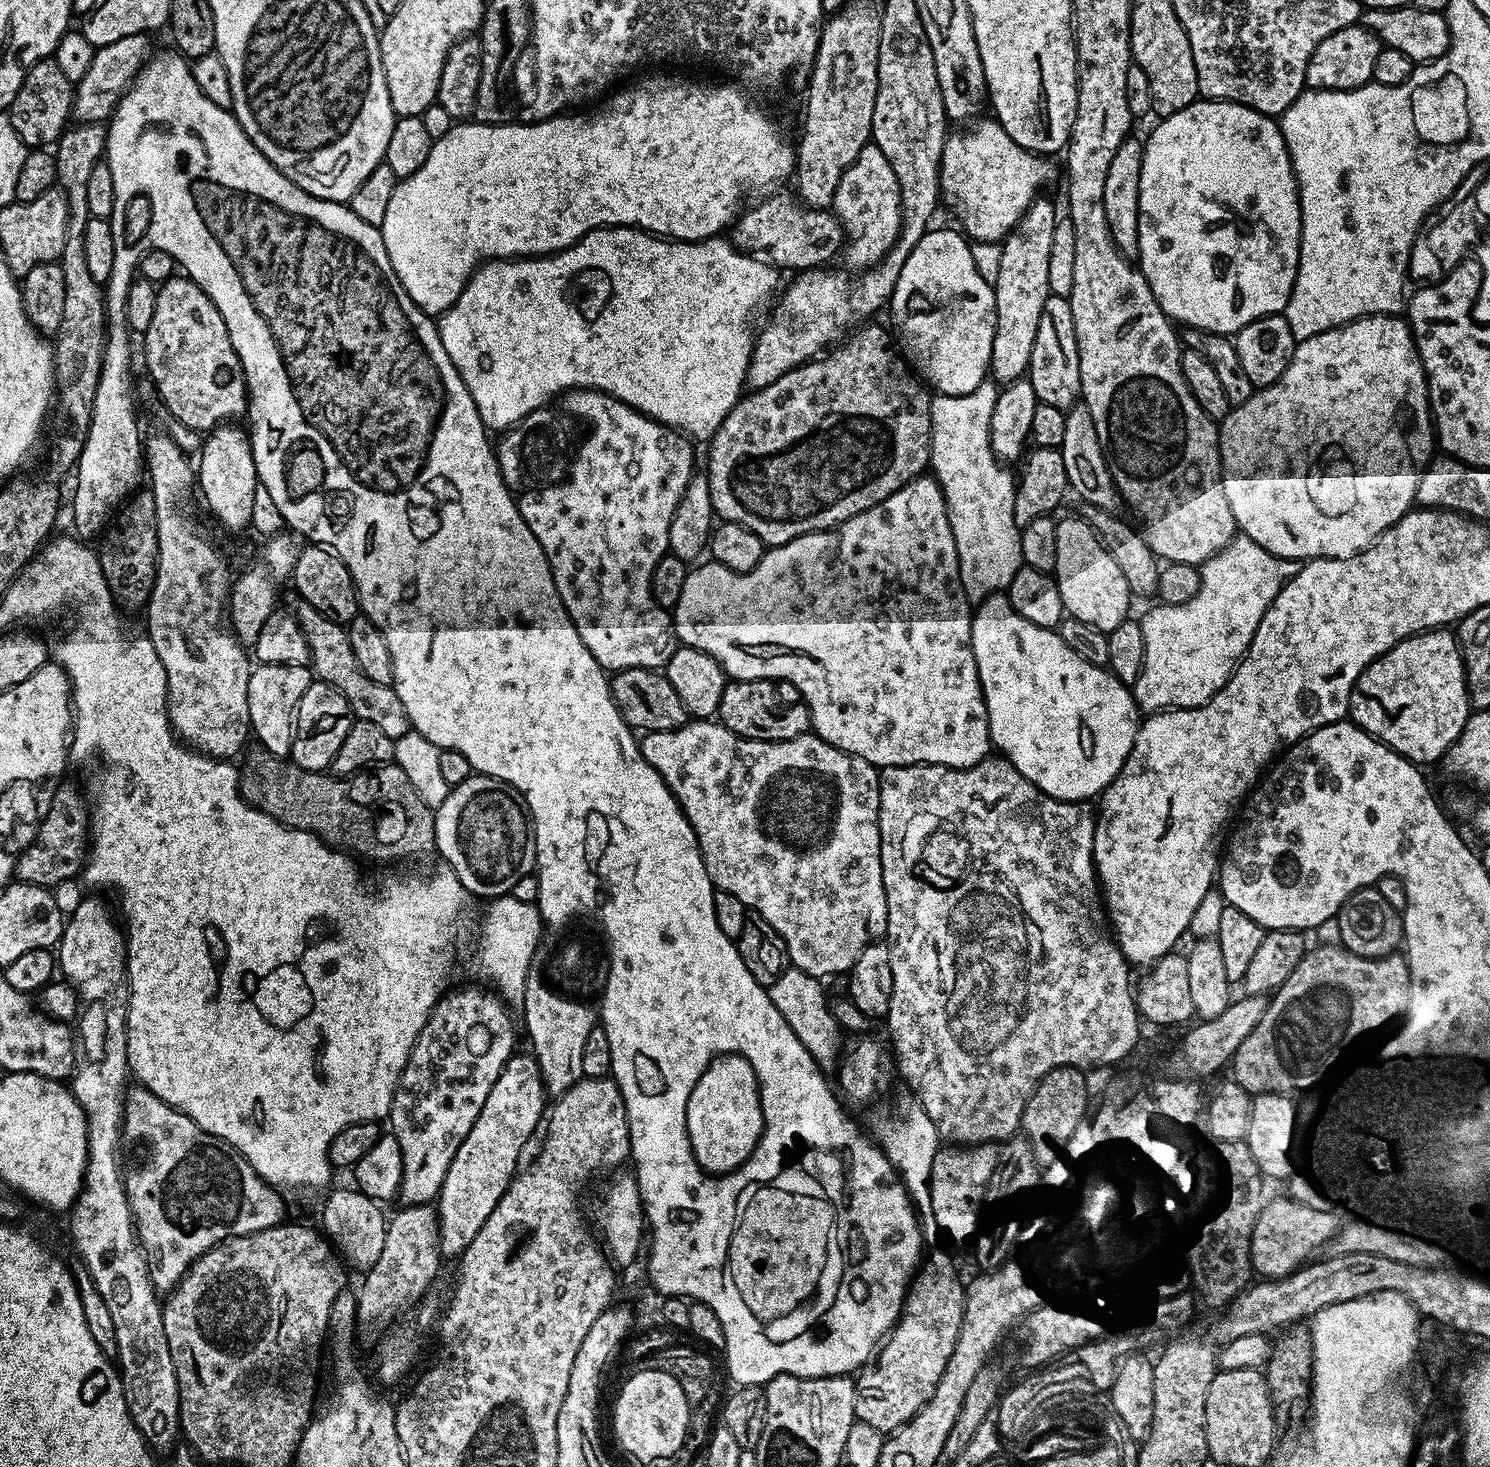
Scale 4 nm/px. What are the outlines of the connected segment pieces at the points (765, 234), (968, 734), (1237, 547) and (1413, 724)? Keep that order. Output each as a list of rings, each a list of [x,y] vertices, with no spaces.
[[[779,192],[757,199],[760,201],[753,208],[745,207],[737,215],[730,228],[731,243],[741,252],[759,254],[767,263],[780,270],[811,270],[827,265],[827,260],[835,252],[837,255],[841,251],[846,240],[839,220],[831,211],[807,207],[795,195],[787,196],[786,193]]]
[[[931,474],[917,476],[909,484],[902,486],[894,494],[890,494],[890,498],[886,498],[882,502],[870,506],[870,510],[862,510],[862,514],[854,514],[854,518],[850,518],[846,522],[842,522],[836,525],[836,527],[828,529],[827,532],[811,532],[805,536],[794,538],[785,544],[777,544],[769,547],[765,551],[764,557],[758,562],[758,566],[754,566],[754,570],[750,570],[749,572],[735,572],[715,562],[707,563],[701,563],[699,566],[696,566],[701,566],[701,568],[693,567],[686,578],[686,586],[682,586],[682,598],[678,598],[674,609],[674,636],[683,647],[702,650],[706,654],[710,654],[710,658],[714,658],[723,666],[725,676],[734,680],[771,680],[773,682],[789,680],[800,691],[799,699],[810,710],[810,718],[812,719],[811,731],[815,735],[821,736],[827,744],[833,744],[834,747],[841,748],[842,751],[849,752],[852,756],[857,756],[859,760],[865,760],[866,762],[875,764],[877,769],[880,770],[897,768],[898,766],[906,766],[907,764],[941,764],[947,768],[969,768],[978,762],[982,762],[989,755],[990,749],[993,747],[992,735],[990,734],[990,726],[988,725],[988,711],[986,710],[986,702],[984,701],[984,691],[980,685],[978,666],[976,665],[974,650],[972,649],[972,617],[974,615],[974,608],[973,605],[968,603],[968,599],[964,593],[962,578],[960,577],[960,567],[958,566],[958,550],[956,549],[954,534],[950,530],[950,522],[948,521],[948,507],[944,501],[940,484],[936,481],[935,476]]]
[[[1237,534],[1218,554],[1214,554],[1205,564],[1199,565],[1200,585],[1198,594],[1185,604],[1157,603],[1156,608],[1139,617],[1142,626],[1142,642],[1146,642],[1146,658],[1142,674],[1131,685],[1132,695],[1136,697],[1136,706],[1141,713],[1163,712],[1170,708],[1197,708],[1202,706],[1232,676],[1240,659],[1248,653],[1254,630],[1266,614],[1270,602],[1278,598],[1282,586],[1294,574],[1298,574],[1301,561],[1287,560],[1270,554],[1254,538]]]
[[[1448,630],[1418,632],[1415,636],[1399,640],[1389,652],[1382,653],[1378,659],[1367,664],[1356,679],[1348,699],[1351,723],[1417,766],[1432,764],[1435,760],[1437,763],[1449,746],[1460,737],[1469,715],[1468,683],[1464,677],[1460,641]]]

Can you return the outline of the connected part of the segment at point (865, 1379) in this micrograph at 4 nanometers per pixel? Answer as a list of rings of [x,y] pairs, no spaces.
[[[932,1250],[932,1253],[923,1257],[922,1263],[915,1276],[912,1277],[911,1284],[908,1285],[908,1295],[904,1297],[904,1308],[900,1312],[900,1319],[896,1321],[896,1327],[888,1333],[883,1341],[882,1347],[879,1349],[878,1355],[874,1362],[869,1363],[855,1377],[856,1382],[856,1401],[854,1402],[854,1410],[856,1411],[857,1421],[869,1423],[883,1434],[891,1434],[903,1424],[908,1423],[910,1418],[914,1418],[914,1414],[922,1406],[926,1406],[926,1402],[934,1394],[934,1386],[938,1386],[938,1378],[942,1378],[942,1370],[946,1370],[946,1362],[950,1362],[950,1354],[954,1354],[954,1342],[958,1342],[958,1330],[962,1330],[962,1314],[964,1313],[964,1289],[965,1281],[960,1281],[960,1276],[956,1273],[956,1268],[952,1265],[952,1260],[944,1252],[936,1252],[940,1250]]]

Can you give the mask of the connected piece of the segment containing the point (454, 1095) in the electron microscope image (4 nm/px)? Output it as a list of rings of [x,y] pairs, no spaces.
[[[484,988],[445,991],[434,1006],[426,1026],[422,1026],[410,1050],[410,1058],[398,1078],[388,1116],[392,1120],[391,1135],[396,1137],[402,1150],[402,1182],[398,1193],[401,1205],[429,1204],[439,1196],[446,1170],[450,1170],[450,1162],[454,1162],[454,1154],[458,1154],[458,1146],[462,1146],[482,1106],[486,1106],[486,1097],[490,1090],[494,1090],[494,1082],[498,1082],[504,1063],[517,1051],[518,1024],[508,1013],[511,1012],[509,1005],[495,991]]]

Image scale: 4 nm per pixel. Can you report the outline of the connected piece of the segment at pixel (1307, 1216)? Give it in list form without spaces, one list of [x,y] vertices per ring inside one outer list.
[[[1291,1198],[1269,1199],[1254,1222],[1250,1258],[1252,1272],[1260,1278],[1280,1280],[1298,1268],[1303,1268],[1332,1239],[1338,1227],[1335,1211],[1316,1210]]]

